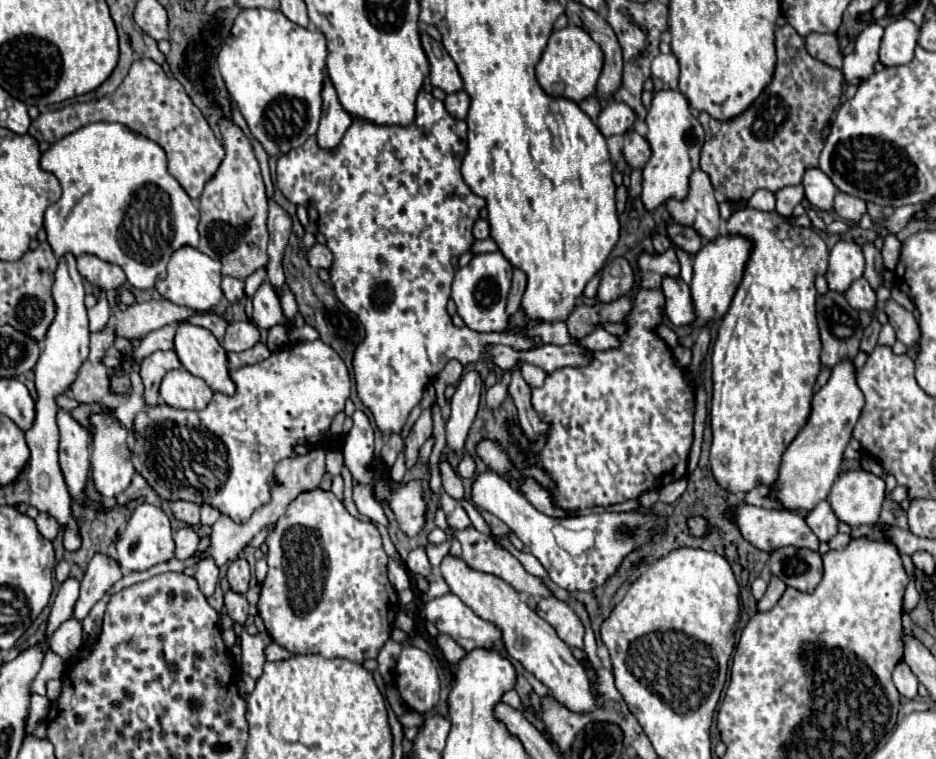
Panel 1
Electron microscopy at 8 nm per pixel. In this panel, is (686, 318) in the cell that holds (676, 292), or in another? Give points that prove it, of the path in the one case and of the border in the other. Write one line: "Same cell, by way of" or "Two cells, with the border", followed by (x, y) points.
Same cell, by way of (678, 307)

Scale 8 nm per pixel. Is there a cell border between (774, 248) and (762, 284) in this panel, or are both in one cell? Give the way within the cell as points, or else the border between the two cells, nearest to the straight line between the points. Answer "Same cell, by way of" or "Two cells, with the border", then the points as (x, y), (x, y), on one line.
Same cell, by way of (770, 259), (770, 279)

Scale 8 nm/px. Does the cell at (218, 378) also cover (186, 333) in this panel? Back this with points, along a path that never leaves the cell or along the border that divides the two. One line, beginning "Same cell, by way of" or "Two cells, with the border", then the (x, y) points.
Same cell, by way of (213, 362), (203, 359), (188, 343)

